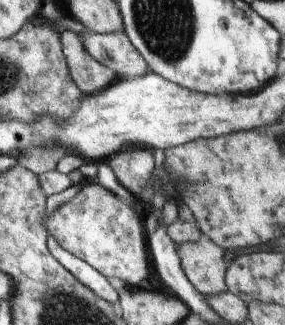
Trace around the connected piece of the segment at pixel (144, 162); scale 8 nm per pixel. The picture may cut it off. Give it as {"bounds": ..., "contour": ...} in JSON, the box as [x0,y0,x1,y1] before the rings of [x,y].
{"bounds":[107,147,154,195],"contour":[[[128,147],[120,153],[114,153],[107,161],[118,177],[118,181],[124,185],[132,195],[142,193],[150,185],[152,171],[154,171],[154,151],[142,147]]]}

